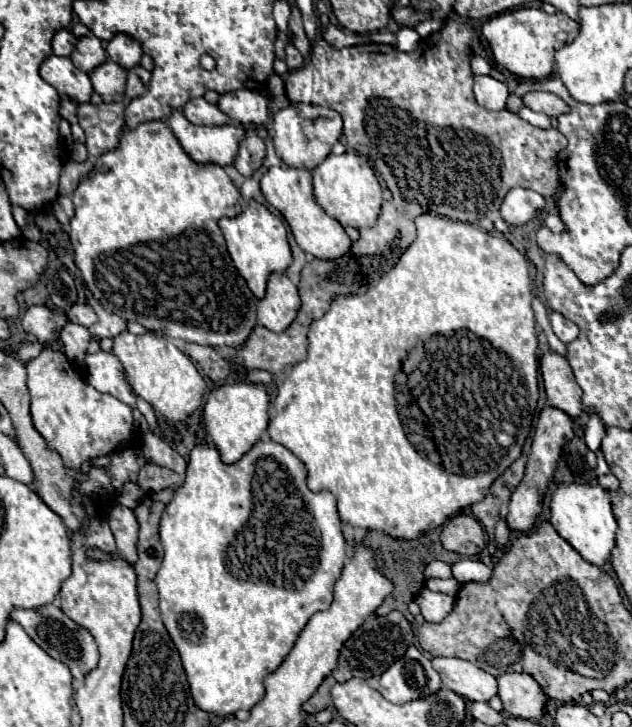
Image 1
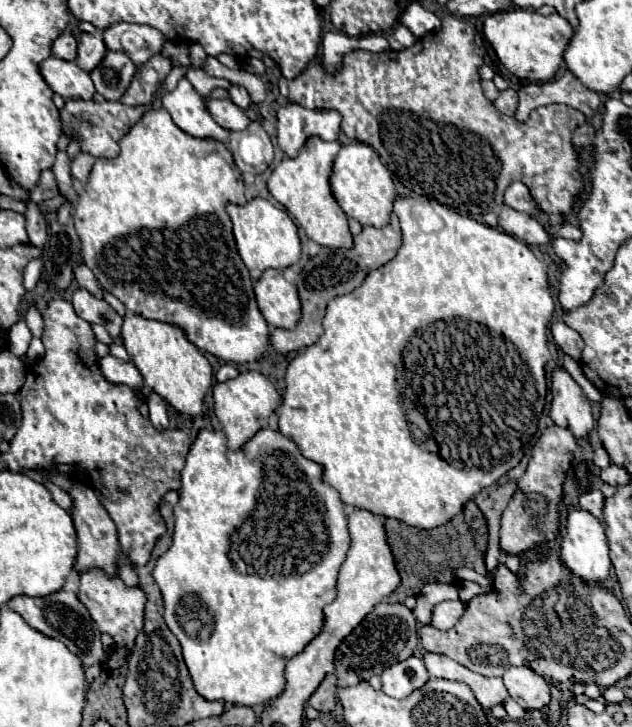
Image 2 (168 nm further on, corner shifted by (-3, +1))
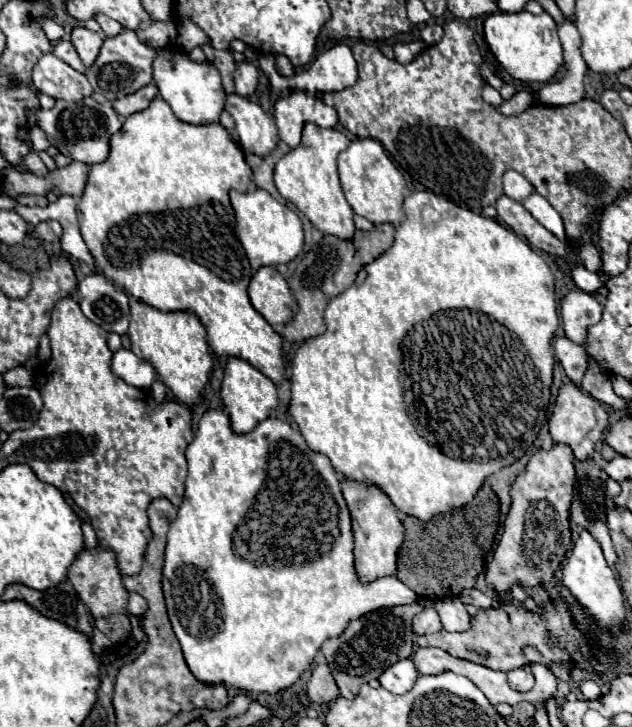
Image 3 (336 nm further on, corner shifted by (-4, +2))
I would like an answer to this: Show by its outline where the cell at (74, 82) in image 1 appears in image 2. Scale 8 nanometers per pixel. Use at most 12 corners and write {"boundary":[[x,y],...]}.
{"boundary":[[49,56],[39,72],[67,98],[91,100],[95,86],[75,62]]}

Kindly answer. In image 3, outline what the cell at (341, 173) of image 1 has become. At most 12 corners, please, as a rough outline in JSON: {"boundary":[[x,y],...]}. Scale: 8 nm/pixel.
{"boundary":[[376,139],[338,157],[354,213],[374,225],[404,221],[406,179]]}

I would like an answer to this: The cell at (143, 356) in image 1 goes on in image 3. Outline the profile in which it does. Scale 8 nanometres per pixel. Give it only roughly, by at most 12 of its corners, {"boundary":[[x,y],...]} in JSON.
{"boundary":[[130,301],[132,351],[180,403],[214,367],[192,311]]}

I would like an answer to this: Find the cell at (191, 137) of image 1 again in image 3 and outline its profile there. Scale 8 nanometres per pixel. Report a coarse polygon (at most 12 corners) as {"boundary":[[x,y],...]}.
{"boundary":[[154,49],[154,83],[174,115],[218,123],[226,93],[212,63]]}

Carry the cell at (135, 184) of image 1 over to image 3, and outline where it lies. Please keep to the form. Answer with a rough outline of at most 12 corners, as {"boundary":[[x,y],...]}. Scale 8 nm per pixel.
{"boundary":[[156,95],[78,203],[120,289],[194,311],[216,355],[278,387],[282,337],[250,305],[220,125]]}

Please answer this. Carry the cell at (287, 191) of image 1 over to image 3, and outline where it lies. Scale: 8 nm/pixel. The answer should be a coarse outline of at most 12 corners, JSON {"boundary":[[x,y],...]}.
{"boundary":[[304,125],[274,169],[284,199],[322,233],[350,239],[336,171],[350,139]]}

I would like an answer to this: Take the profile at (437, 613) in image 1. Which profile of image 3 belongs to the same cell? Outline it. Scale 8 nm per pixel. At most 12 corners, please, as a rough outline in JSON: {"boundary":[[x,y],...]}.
{"boundary":[[458,597],[434,603],[446,631],[468,631],[470,615]]}

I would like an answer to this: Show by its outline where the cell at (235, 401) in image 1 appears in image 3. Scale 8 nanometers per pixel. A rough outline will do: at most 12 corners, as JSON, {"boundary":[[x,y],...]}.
{"boundary":[[230,357],[220,389],[236,433],[278,405],[276,385]]}

